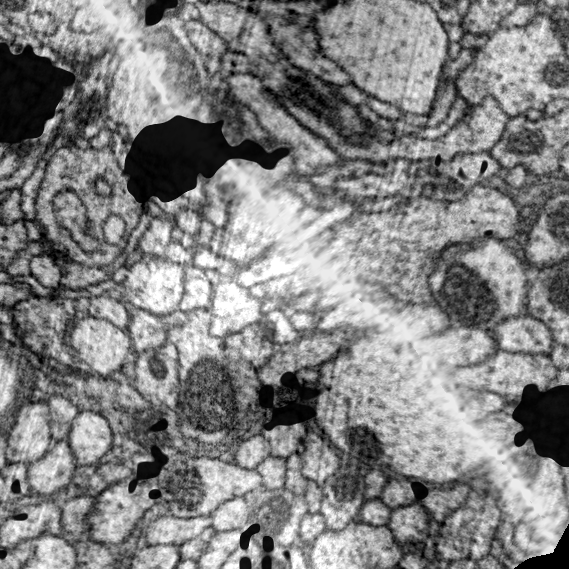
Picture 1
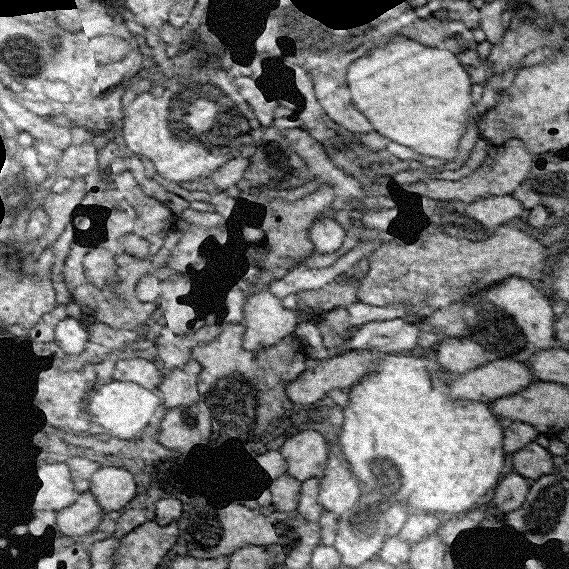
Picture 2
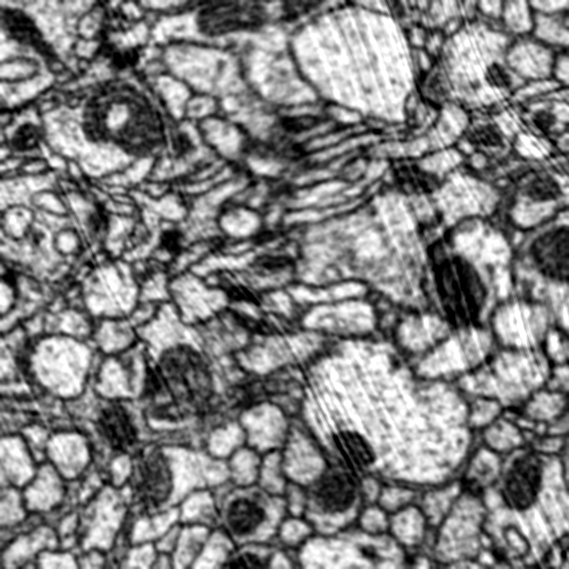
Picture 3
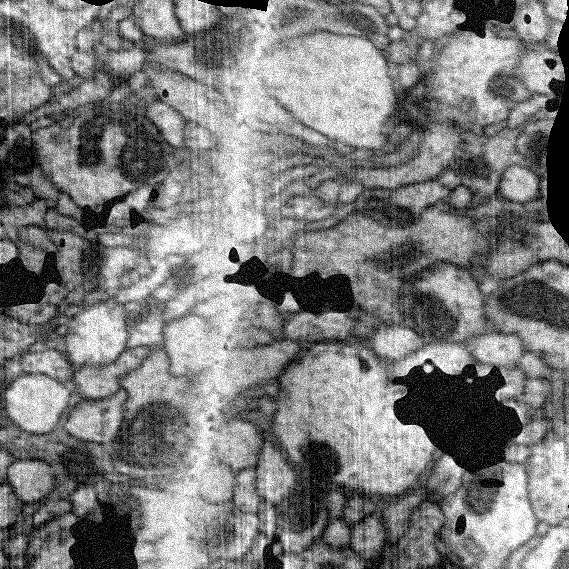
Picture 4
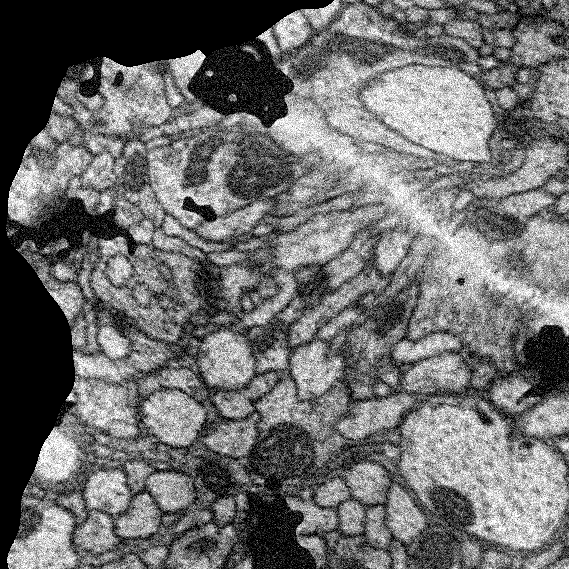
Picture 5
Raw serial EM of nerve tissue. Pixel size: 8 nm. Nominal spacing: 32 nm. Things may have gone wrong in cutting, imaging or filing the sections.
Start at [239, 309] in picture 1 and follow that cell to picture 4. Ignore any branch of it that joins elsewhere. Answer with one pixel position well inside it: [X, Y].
[191, 343]

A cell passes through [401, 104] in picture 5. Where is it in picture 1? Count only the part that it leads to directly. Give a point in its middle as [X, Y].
[395, 47]

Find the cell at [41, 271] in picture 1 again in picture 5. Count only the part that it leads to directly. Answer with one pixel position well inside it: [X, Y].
[114, 344]

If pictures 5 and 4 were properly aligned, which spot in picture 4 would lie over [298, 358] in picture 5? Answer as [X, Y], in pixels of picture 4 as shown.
[173, 332]

